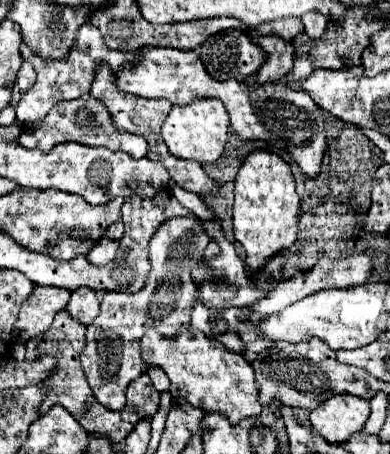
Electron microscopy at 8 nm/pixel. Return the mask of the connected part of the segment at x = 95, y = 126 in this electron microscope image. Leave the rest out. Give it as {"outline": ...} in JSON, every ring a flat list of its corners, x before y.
{"outline":[[83,95,79,99,69,99,69,101,61,101,57,103,57,107,53,107,49,111,49,115,37,123,27,123,19,143,27,149,39,149,39,151,51,151,53,145,57,143,65,143,65,141,75,141,81,145,89,145,89,147,107,147,111,151,125,151,131,157,145,157,147,154,146,140,136,135,135,145,129,143,130,133,117,131,117,127,113,127,113,119,109,119,109,111,105,111,105,105,99,99,93,99,91,95]]}

